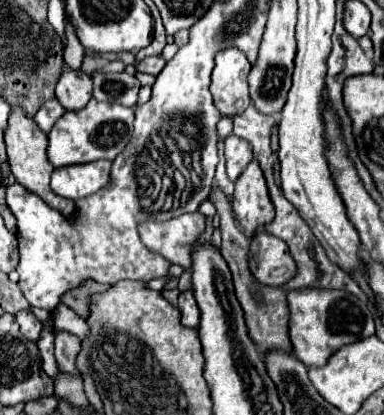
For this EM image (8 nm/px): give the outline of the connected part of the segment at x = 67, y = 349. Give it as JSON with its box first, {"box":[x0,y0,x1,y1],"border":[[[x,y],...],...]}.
{"box":[55,331,81,373],"border":[[[55,331],[55,357],[57,365],[65,373],[77,373],[73,367],[73,361],[81,349],[81,339],[67,333],[67,331]]]}

